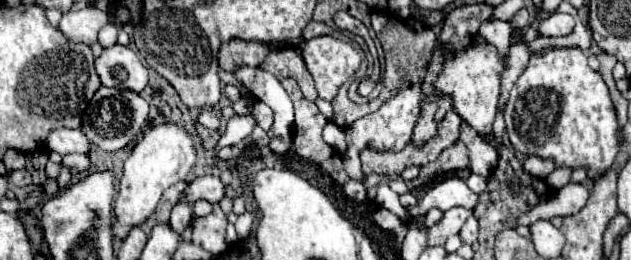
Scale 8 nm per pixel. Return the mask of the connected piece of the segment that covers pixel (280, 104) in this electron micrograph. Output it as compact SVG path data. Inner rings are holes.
M240 67L236 73L236 79L242 81L260 101L264 101L272 111L274 111L274 127L268 131L270 137L278 135L288 135L290 125L294 123L294 109L288 93L280 85L280 81L262 71L260 67Z

